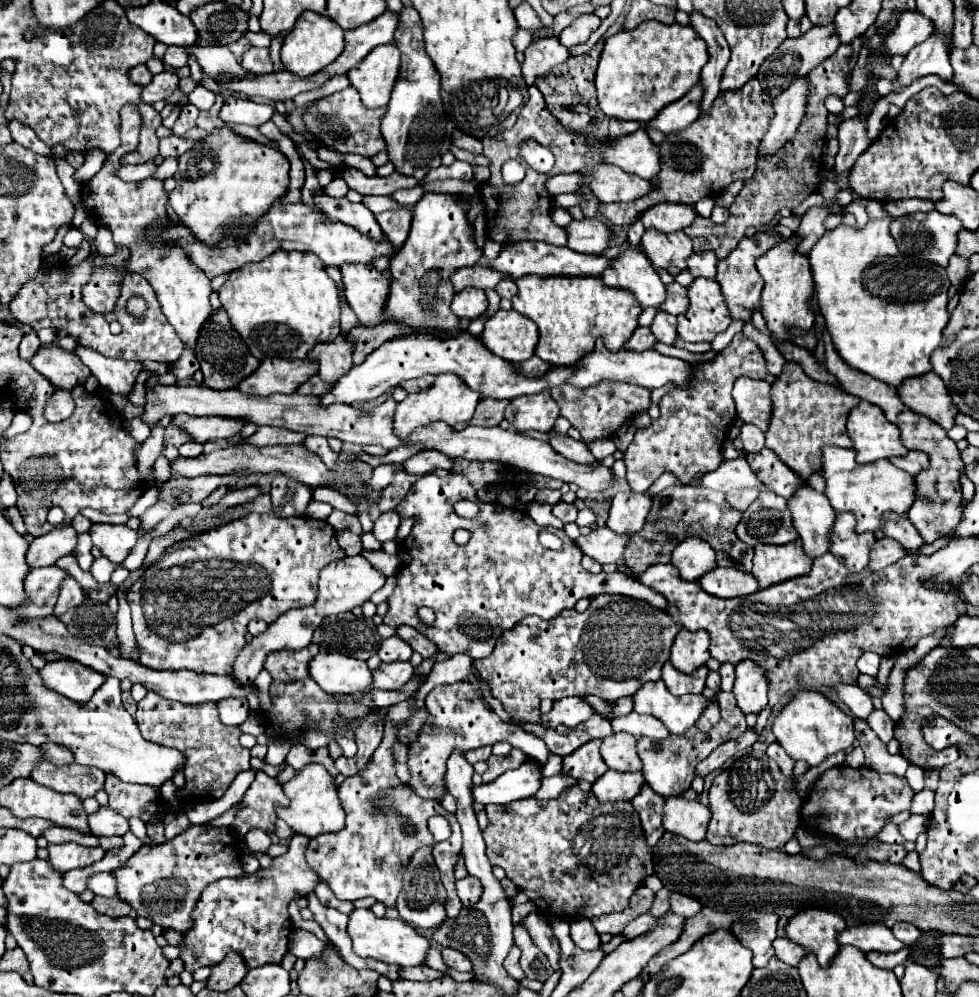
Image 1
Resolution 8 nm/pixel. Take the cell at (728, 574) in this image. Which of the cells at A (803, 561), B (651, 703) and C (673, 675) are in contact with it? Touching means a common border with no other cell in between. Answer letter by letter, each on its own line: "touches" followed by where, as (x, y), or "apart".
A: touches (755, 579)
B: apart
C: apart

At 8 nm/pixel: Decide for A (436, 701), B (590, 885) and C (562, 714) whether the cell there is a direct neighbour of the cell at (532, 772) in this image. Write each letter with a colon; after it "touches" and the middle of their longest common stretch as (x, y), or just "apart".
A: touches (536, 762)
B: touches (510, 801)
C: apart

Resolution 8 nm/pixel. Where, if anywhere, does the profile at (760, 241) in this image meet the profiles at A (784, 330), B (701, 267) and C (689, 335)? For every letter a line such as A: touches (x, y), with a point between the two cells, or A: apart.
A: touches (760, 273)
B: touches (716, 269)
C: touches (724, 298)

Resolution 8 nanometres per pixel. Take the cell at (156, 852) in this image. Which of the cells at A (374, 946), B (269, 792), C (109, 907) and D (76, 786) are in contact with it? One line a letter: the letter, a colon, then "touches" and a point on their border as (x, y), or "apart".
A: apart
B: touches (235, 832)
C: touches (125, 901)
D: apart

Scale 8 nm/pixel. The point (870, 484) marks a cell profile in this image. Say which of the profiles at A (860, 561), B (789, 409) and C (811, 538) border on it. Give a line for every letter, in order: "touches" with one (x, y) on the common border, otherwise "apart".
A: touches (855, 521)
B: touches (830, 445)
C: touches (830, 503)

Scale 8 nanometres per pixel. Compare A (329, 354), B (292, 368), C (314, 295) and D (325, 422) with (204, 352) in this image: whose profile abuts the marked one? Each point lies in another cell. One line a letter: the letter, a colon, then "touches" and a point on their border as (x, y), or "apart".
A: apart
B: touches (249, 374)
C: touches (239, 334)
D: touches (218, 389)

